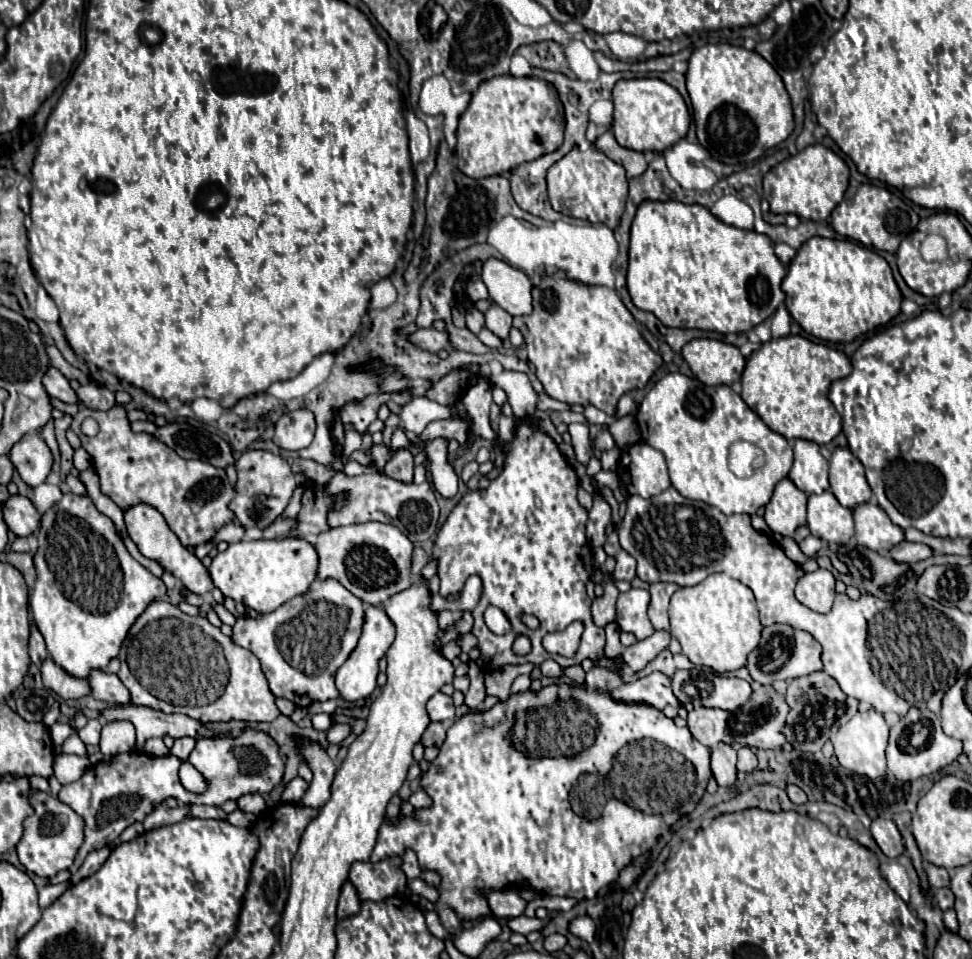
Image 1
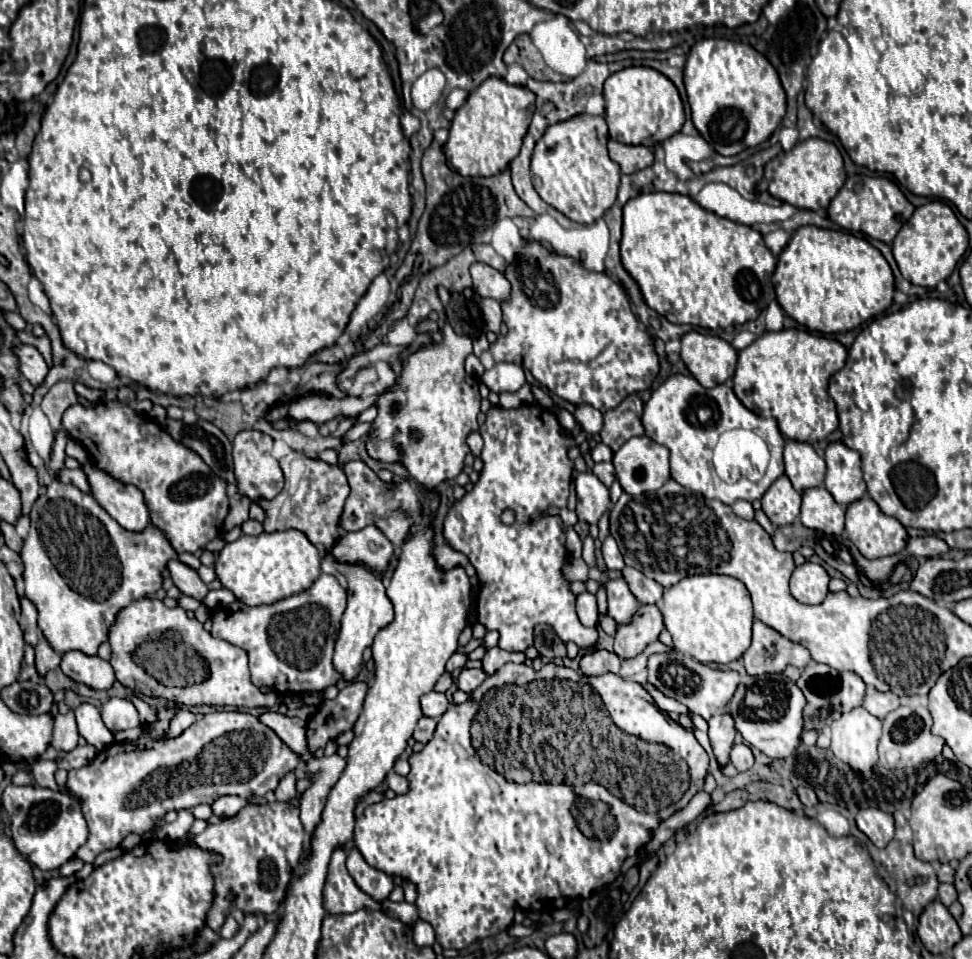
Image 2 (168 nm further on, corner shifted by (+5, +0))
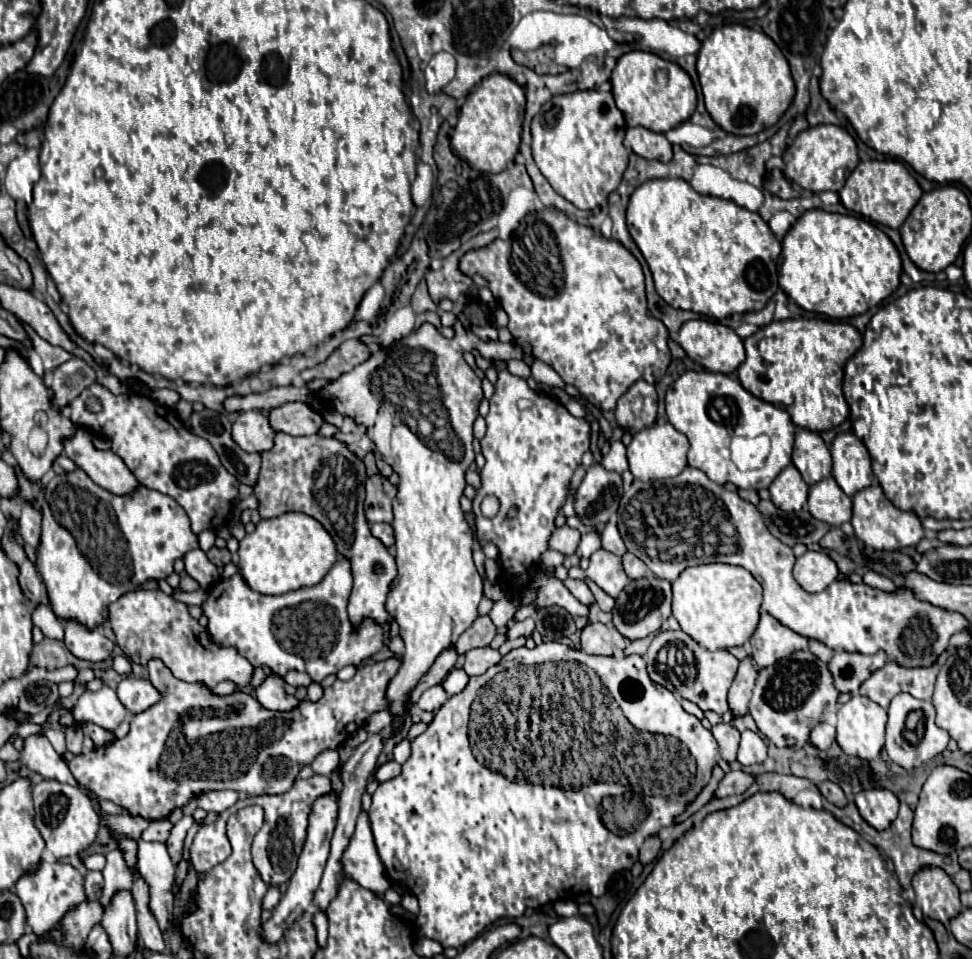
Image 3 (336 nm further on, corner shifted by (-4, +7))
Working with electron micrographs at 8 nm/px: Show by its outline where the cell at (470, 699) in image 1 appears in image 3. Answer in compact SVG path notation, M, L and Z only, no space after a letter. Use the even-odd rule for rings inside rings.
M481 647L481 649L471 649L467 655L465 655L465 673L471 677L471 675L483 675L489 667L497 665L501 659L499 651L491 649L491 647Z

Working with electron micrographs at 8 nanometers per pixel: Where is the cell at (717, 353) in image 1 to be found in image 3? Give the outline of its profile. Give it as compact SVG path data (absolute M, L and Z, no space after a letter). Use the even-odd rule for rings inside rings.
M695 319L695 321L687 321L681 325L677 343L685 349L685 353L699 365L703 365L709 371L715 373L733 373L737 371L737 367L743 363L745 359L745 349L743 349L743 339L731 329L725 327L721 323L715 321L707 321L707 319Z

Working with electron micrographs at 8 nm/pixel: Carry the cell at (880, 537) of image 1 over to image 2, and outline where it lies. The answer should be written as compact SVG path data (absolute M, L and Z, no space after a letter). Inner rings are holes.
M866 494L858 502L852 502L846 510L846 532L850 542L866 556L866 558L882 558L898 554L908 544L906 528L892 516L886 516L880 506Z

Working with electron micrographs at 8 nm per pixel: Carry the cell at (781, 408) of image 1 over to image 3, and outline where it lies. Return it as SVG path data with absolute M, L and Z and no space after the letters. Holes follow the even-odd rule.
M787 319L787 321L771 321L765 327L759 327L749 339L745 339L747 359L739 365L739 381L751 391L755 397L779 405L791 415L791 421L797 427L821 433L841 425L849 417L849 405L841 391L843 365L847 359L861 347L861 335L855 327L839 321L825 319Z

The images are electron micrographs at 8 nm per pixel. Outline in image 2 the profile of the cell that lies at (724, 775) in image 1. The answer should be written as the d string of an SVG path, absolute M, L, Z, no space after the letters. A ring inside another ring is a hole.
M728 708L718 710L710 720L708 720L710 728L708 728L708 736L714 748L714 762L724 766L730 758L730 748L734 744L734 736L736 736L736 728L734 728L734 718L728 712Z

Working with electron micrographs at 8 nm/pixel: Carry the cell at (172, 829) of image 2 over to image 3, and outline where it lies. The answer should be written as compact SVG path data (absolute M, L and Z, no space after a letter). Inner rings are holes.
M161 819L161 821L151 821L149 827L143 831L141 839L143 841L159 841L159 843L165 843L171 835L171 829L173 829L173 823L169 819Z

